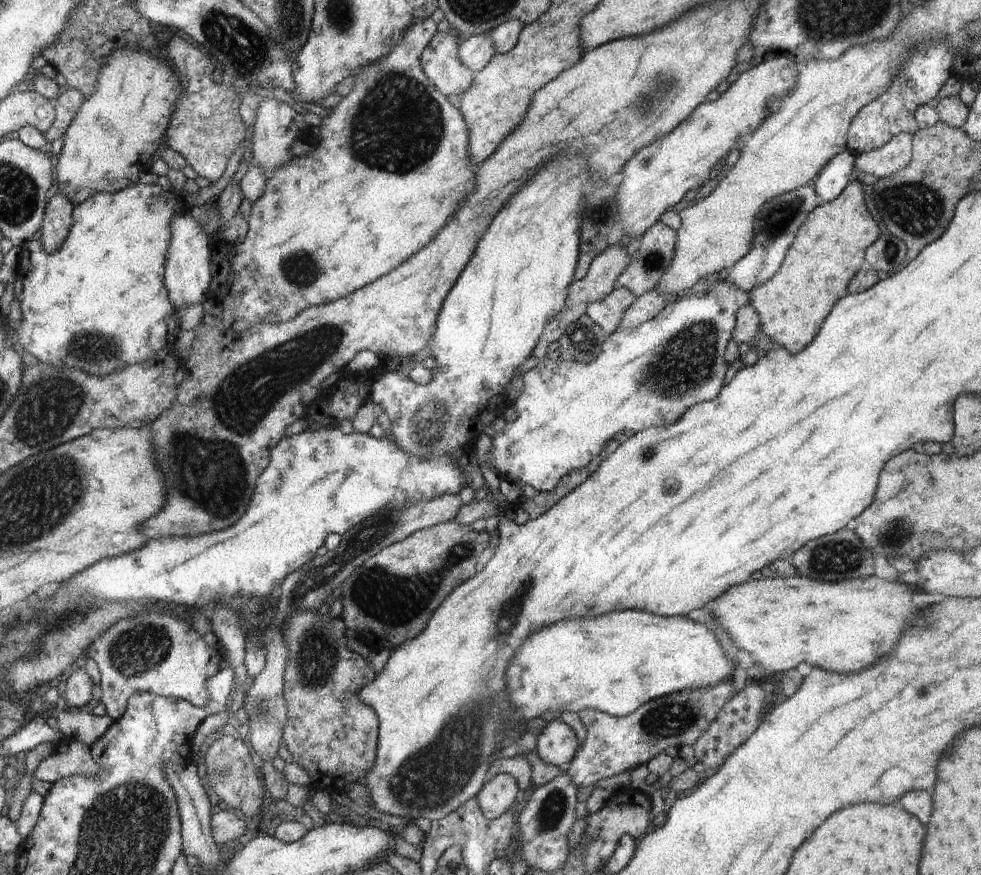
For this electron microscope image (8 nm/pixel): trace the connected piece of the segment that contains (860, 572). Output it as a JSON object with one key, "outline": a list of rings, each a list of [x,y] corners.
{"outline":[[[840,530],[836,534],[812,540],[802,546],[796,554],[792,554],[790,564],[794,564],[802,576],[806,574],[806,577],[810,576],[814,580],[836,582],[874,575],[872,560],[872,552],[862,544],[862,540],[854,532]]]}

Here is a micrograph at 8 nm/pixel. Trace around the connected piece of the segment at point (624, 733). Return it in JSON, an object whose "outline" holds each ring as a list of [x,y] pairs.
{"outline":[[[722,680],[716,686],[682,690],[670,696],[662,696],[643,704],[632,714],[618,718],[605,712],[586,708],[579,712],[580,720],[586,728],[586,739],[578,746],[574,758],[567,766],[567,773],[574,786],[590,789],[600,780],[628,772],[650,762],[666,748],[693,746],[694,742],[708,730],[716,720],[718,712],[728,700],[732,700],[732,680]]]}

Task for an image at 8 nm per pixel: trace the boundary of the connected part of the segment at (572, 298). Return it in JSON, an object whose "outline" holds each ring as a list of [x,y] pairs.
{"outline":[[[612,242],[604,252],[601,252],[594,262],[588,268],[588,274],[579,281],[574,281],[570,286],[568,286],[568,298],[566,298],[566,306],[562,308],[560,312],[556,315],[556,318],[550,320],[546,323],[538,342],[536,343],[536,348],[532,350],[532,356],[536,360],[544,360],[547,357],[548,346],[553,342],[559,341],[560,337],[566,328],[570,324],[574,324],[576,320],[580,320],[581,316],[585,315],[586,306],[590,302],[598,302],[599,300],[604,300],[615,288],[617,284],[618,277],[628,266],[630,262],[630,254],[628,254],[627,246],[622,246],[620,242]]]}

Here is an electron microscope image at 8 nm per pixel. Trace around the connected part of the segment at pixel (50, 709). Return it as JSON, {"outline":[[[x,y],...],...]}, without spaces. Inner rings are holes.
{"outline":[[[46,706],[42,713],[40,719],[56,718],[58,730],[64,734],[64,737],[68,736],[70,740],[76,740],[84,746],[94,744],[98,738],[104,736],[113,723],[108,715],[98,716],[81,709],[78,709],[78,712],[69,712],[63,706]]]}

